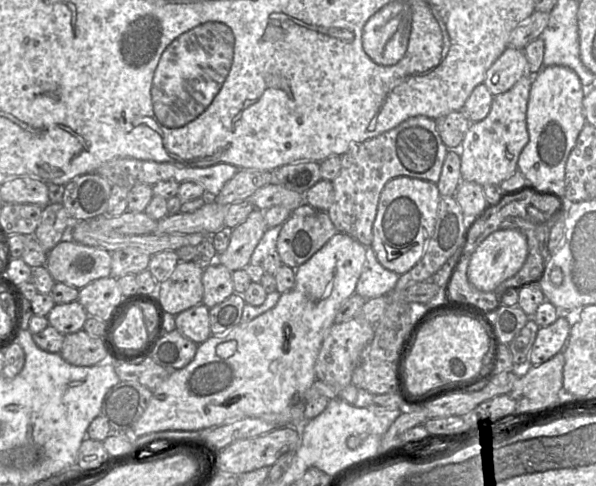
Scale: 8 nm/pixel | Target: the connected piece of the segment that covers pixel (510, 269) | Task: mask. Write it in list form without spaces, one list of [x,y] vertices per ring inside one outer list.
[[[513,229],[498,230],[489,235],[472,254],[467,268],[467,279],[480,291],[494,291],[500,284],[519,272],[527,255],[527,239],[522,233]]]

